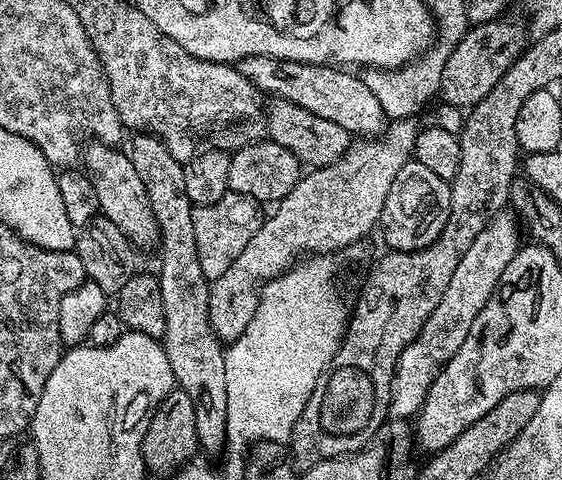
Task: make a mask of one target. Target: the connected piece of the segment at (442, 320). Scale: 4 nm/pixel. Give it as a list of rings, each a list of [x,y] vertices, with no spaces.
[[[507,214],[493,216],[485,225],[485,229],[481,229],[481,233],[473,237],[473,245],[465,249],[465,257],[457,261],[457,270],[454,271],[453,277],[449,277],[449,286],[441,297],[441,305],[437,305],[437,309],[429,313],[429,321],[425,321],[418,337],[403,348],[392,383],[390,412],[394,418],[409,419],[418,414],[429,385],[441,373],[441,369],[450,361],[453,353],[461,349],[465,337],[469,337],[469,329],[473,329],[473,321],[477,321],[477,313],[485,309],[489,297],[499,283],[501,273],[505,273],[505,265],[509,265],[509,261],[513,261],[513,257],[519,251],[520,224],[514,214]]]

